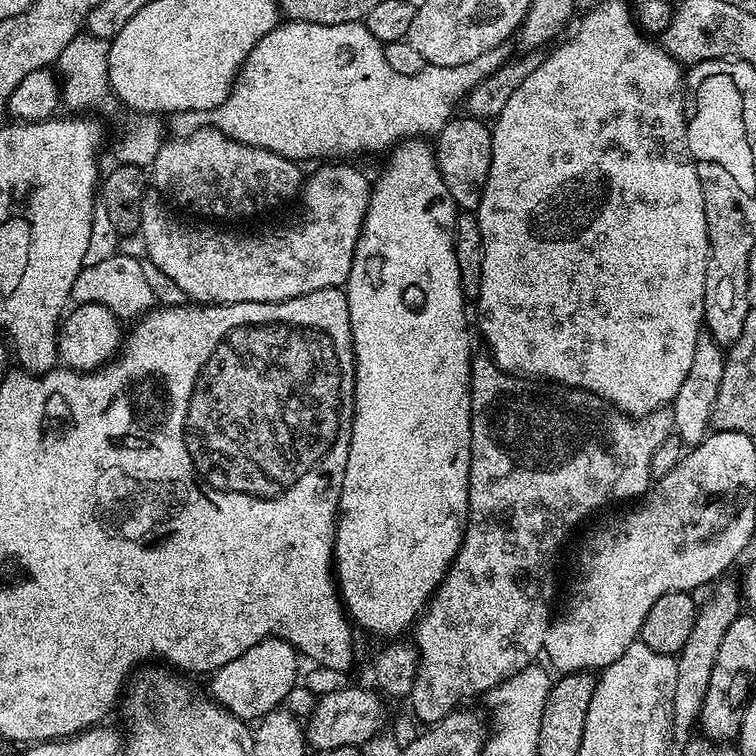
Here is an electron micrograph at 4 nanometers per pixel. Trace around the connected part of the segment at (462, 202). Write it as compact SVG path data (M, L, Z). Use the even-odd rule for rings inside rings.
M460 115L449 120L435 137L436 165L442 174L446 190L450 190L450 198L454 198L457 209L475 213L482 202L482 190L486 190L486 178L490 174L492 130L485 121L477 117Z

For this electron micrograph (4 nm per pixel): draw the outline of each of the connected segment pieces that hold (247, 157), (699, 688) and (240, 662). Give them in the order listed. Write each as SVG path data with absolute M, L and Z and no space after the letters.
M197 130L188 136L168 138L163 141L158 156L150 167L150 184L151 187L153 184L157 188L153 189L161 197L167 198L177 209L189 208L196 215L193 217L207 218L212 222L248 220L251 216L260 216L263 212L286 203L287 200L295 201L302 188L300 168L301 165L297 161L287 160L286 157L274 154L265 148L246 146L242 142L231 140L223 132Z
M736 588L711 589L712 597L705 604L699 605L694 630L690 630L690 638L686 638L686 646L676 656L678 666L678 686L674 686L674 706L672 707L672 740L683 746L693 739L693 730L697 727L700 711L706 698L706 690L710 686L710 674L714 671L714 660L718 658L718 646L722 646L722 638L730 627L730 622L742 614L740 600L742 592Z
M269 638L250 646L246 654L238 654L226 666L211 673L213 700L230 710L239 720L245 722L259 721L268 712L275 712L287 701L293 687L298 684L296 675L300 672L300 660L296 647L288 640Z

